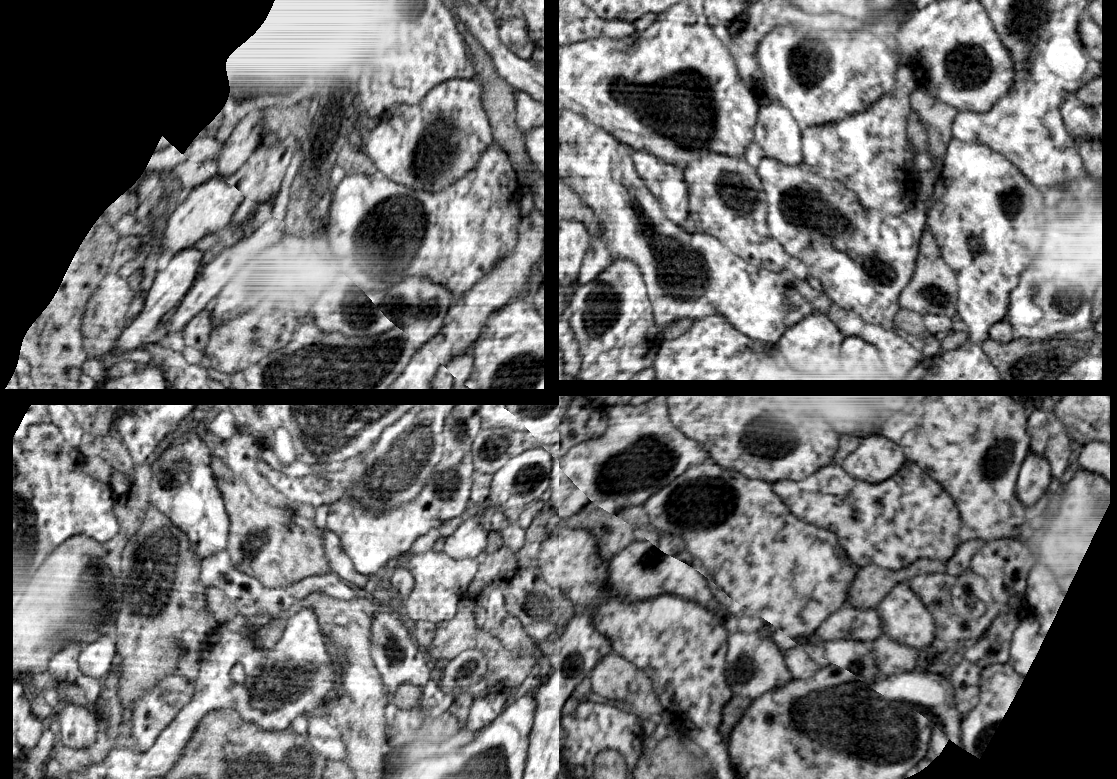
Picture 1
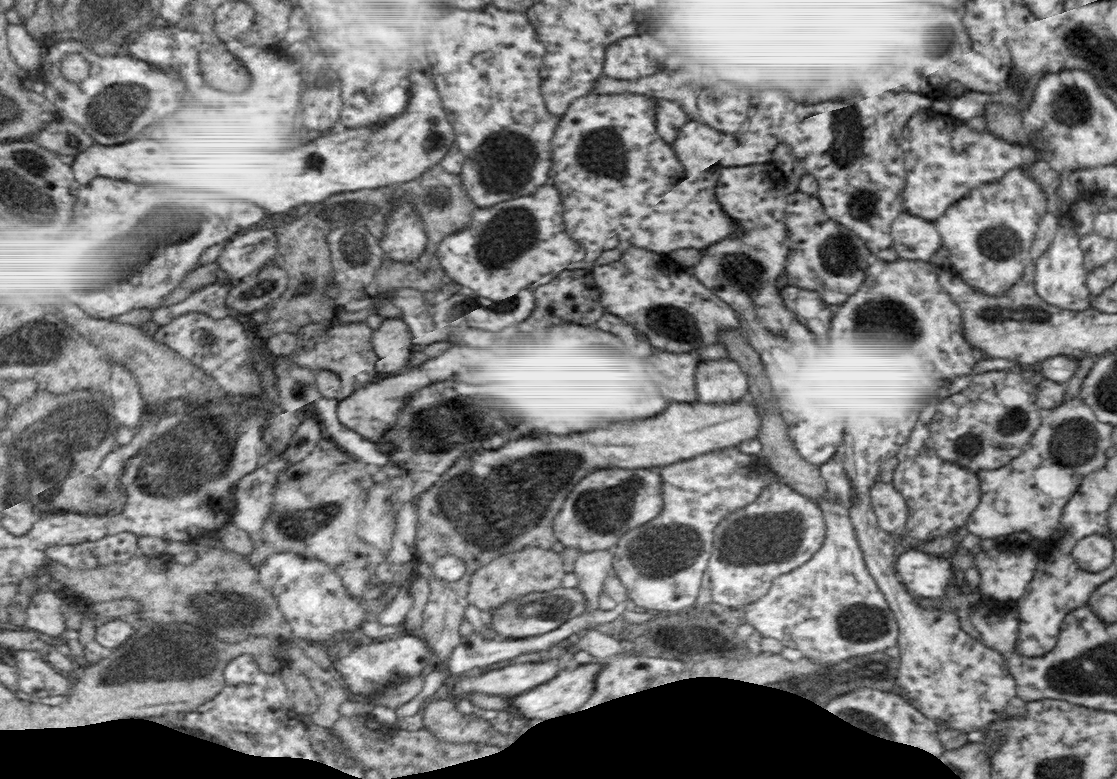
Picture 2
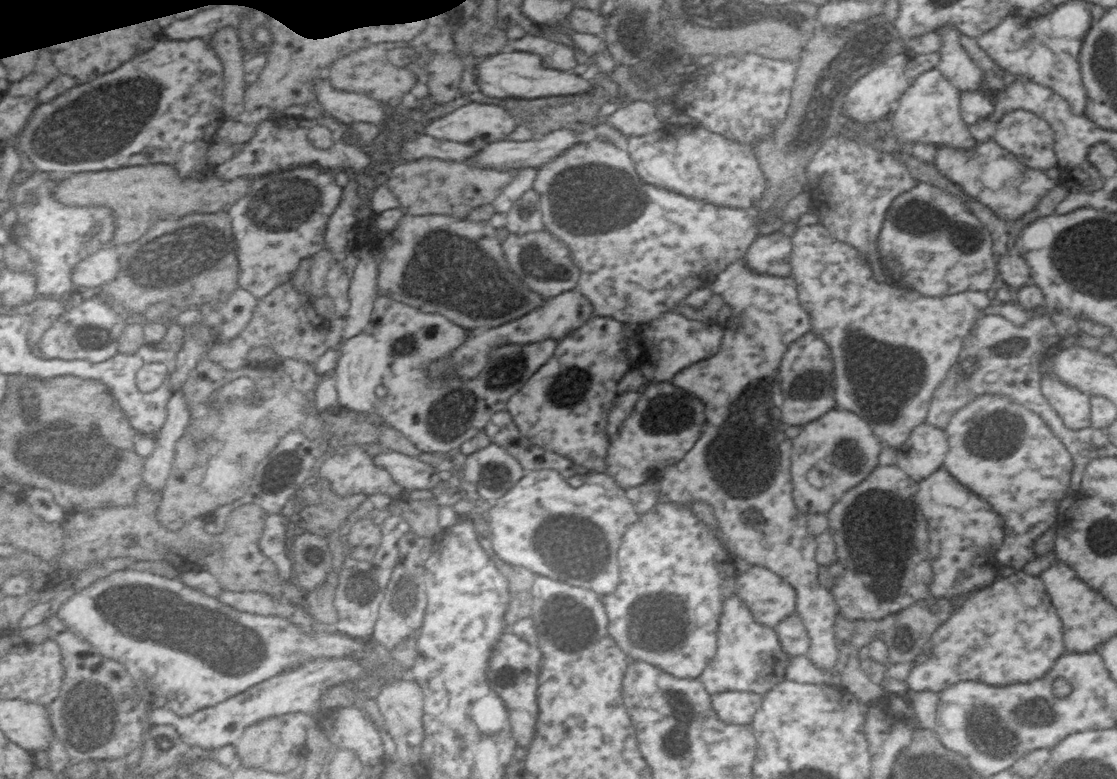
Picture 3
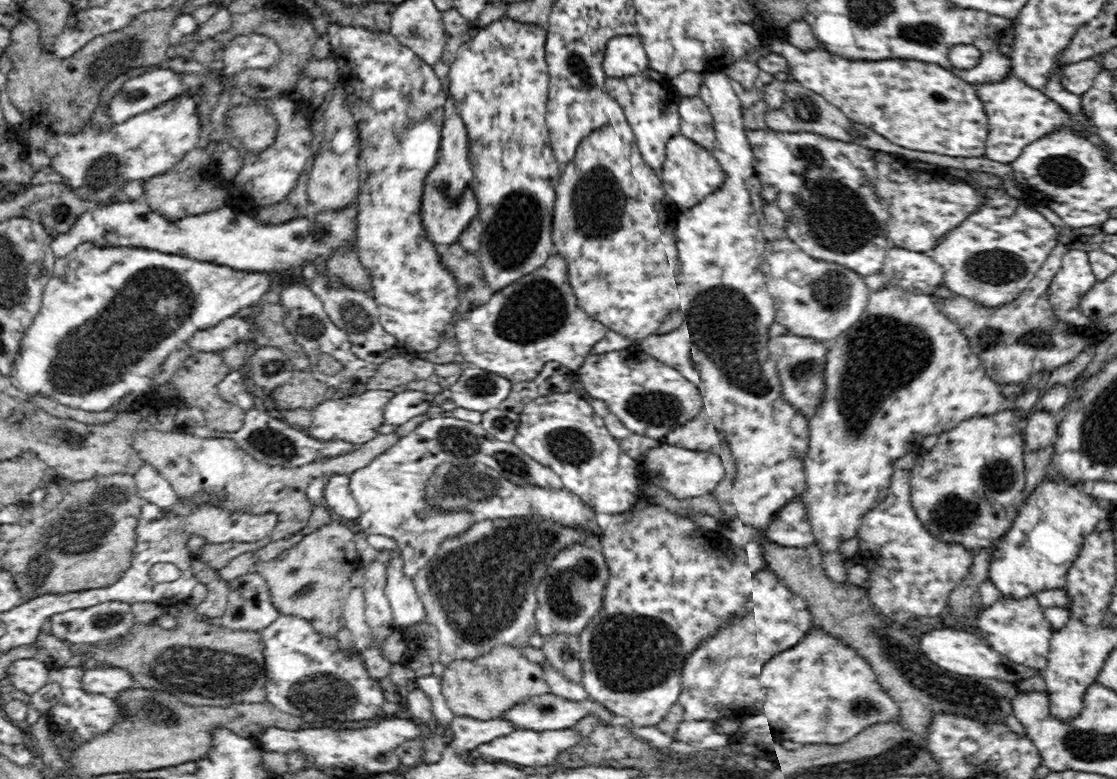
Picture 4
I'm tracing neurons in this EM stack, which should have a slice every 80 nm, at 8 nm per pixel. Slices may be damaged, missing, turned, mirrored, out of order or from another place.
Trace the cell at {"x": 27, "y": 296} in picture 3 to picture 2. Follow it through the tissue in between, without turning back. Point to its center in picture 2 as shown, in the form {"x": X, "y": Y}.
{"x": 46, "y": 614}

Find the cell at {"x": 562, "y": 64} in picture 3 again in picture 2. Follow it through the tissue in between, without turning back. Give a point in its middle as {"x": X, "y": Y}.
{"x": 624, "y": 680}

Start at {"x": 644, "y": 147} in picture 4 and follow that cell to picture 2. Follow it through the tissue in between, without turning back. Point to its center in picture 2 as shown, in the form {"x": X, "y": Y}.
{"x": 670, "y": 117}

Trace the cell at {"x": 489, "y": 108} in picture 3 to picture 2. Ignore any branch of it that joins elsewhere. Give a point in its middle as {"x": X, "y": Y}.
{"x": 471, "y": 653}

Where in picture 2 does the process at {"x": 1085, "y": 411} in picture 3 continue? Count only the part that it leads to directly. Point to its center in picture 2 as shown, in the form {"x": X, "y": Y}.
{"x": 1060, "y": 274}

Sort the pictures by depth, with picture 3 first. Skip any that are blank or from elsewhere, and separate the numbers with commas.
3, 4, 1, 2

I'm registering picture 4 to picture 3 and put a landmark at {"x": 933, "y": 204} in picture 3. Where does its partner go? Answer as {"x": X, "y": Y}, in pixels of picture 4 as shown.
{"x": 974, "y": 528}

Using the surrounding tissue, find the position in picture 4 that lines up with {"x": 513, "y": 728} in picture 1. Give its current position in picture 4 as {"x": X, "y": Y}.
{"x": 222, "y": 295}

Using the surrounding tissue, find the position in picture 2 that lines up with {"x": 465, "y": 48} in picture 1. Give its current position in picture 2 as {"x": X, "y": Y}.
{"x": 851, "y": 550}

